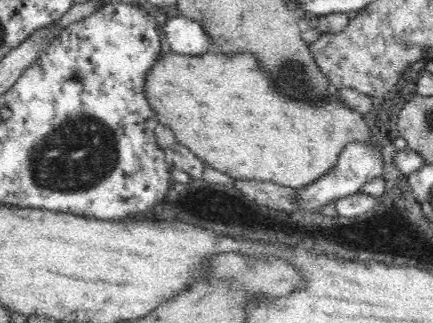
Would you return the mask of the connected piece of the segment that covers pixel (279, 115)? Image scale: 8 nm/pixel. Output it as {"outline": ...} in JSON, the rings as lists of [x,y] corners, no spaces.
{"outline":[[[209,51],[199,55],[185,55],[169,52],[164,55],[161,54],[154,64],[154,67],[151,67],[151,71],[149,71],[149,75],[147,75],[144,92],[148,104],[153,111],[157,112],[159,122],[173,128],[175,134],[173,121],[177,121],[176,143],[187,147],[191,154],[195,154],[201,161],[205,161],[205,164],[217,169],[217,171],[226,173],[234,180],[254,179],[255,181],[268,181],[293,189],[301,189],[301,187],[305,187],[323,177],[337,163],[340,153],[349,143],[371,143],[371,130],[367,125],[366,116],[361,115],[354,109],[345,107],[339,99],[333,99],[331,103],[327,101],[325,105],[309,105],[309,103],[303,103],[303,101],[283,97],[281,93],[277,93],[271,87],[271,79],[259,69],[259,63],[255,61],[255,56],[252,53],[216,54]]]}

